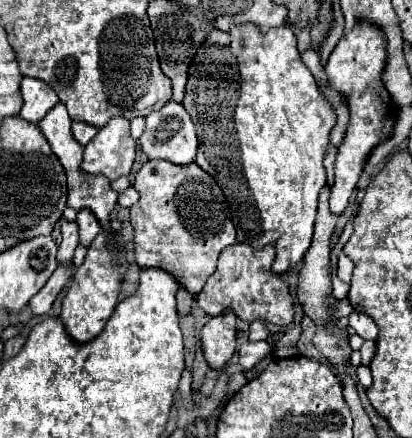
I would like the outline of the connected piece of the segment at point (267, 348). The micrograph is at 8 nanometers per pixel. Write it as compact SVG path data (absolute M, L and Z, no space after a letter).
M245 341L237 353L239 353L239 365L243 367L243 371L251 371L259 361L273 357L273 347L267 341L257 341L257 343Z

